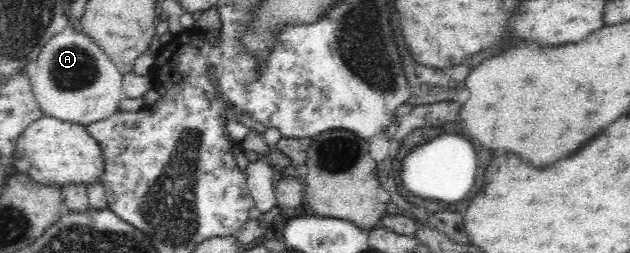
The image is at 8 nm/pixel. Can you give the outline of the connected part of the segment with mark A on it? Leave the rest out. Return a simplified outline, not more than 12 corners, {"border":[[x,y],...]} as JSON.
{"border":[[67,25],[25,70],[45,116],[86,126],[124,95],[115,62]]}

